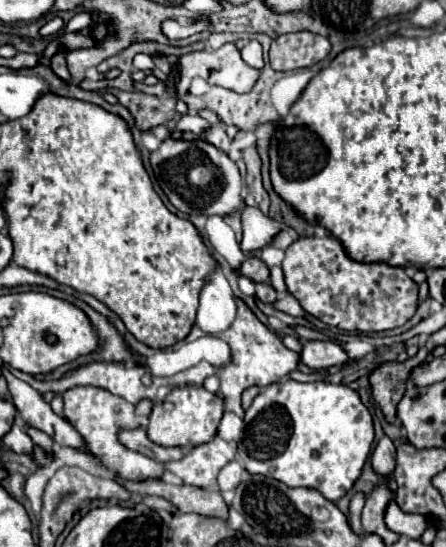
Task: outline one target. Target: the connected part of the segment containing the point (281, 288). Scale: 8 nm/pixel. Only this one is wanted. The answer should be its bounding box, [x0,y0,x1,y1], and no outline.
[270,267,286,293]

